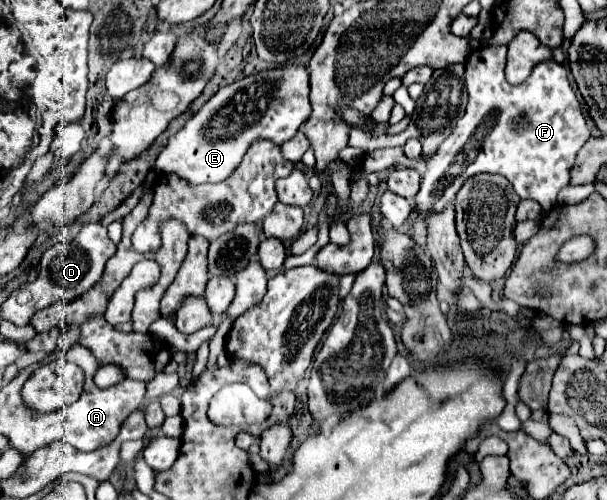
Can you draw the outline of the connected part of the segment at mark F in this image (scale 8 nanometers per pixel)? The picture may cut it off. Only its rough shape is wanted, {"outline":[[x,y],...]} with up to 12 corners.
{"outline":[[507,45],[478,47],[466,113],[432,155],[414,213],[504,175],[544,211],[590,139],[568,69],[504,79]]}

